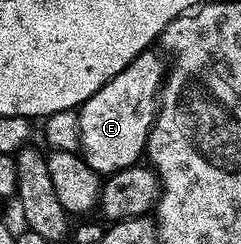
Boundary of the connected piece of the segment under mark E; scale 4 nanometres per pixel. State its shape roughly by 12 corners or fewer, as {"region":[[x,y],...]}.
{"region":[[136,56],[78,111],[98,174],[145,155],[164,64]]}

